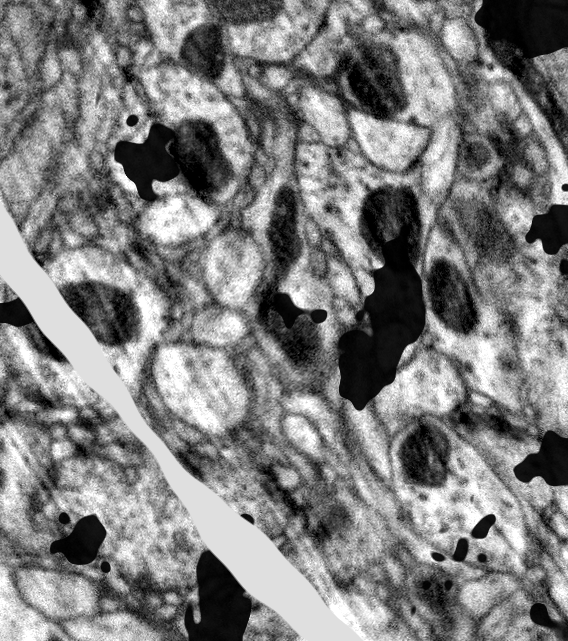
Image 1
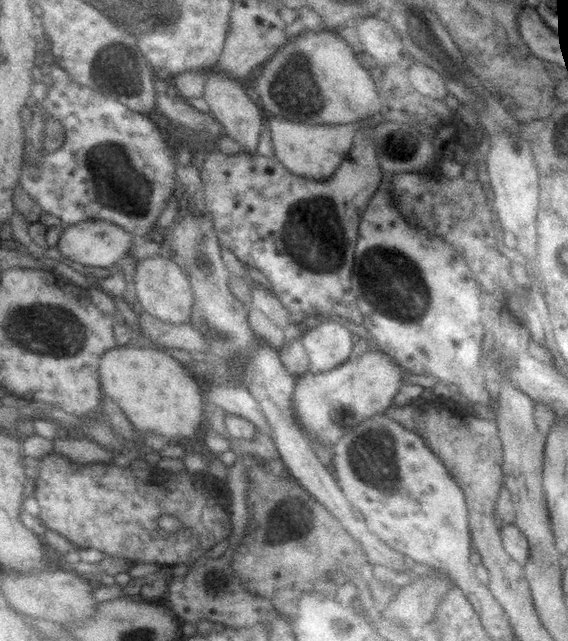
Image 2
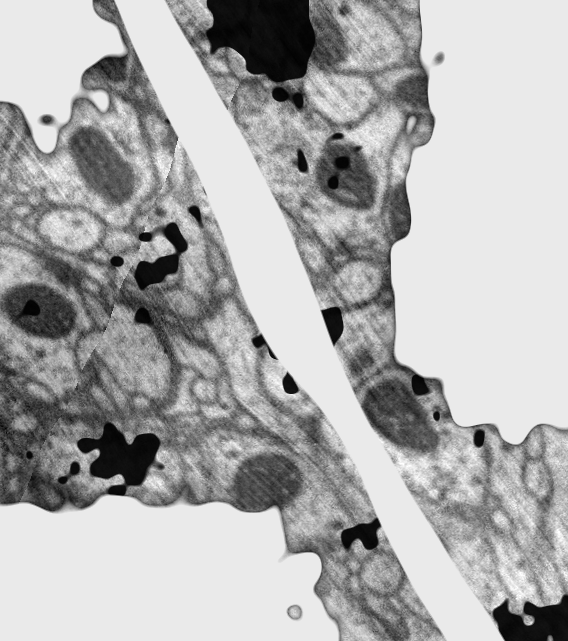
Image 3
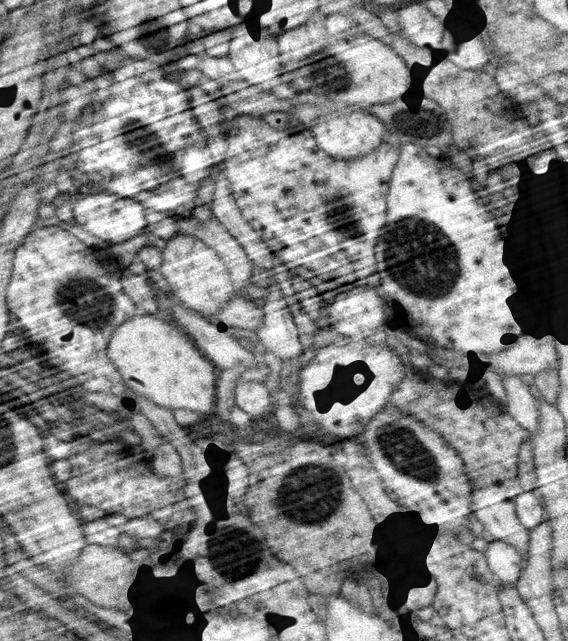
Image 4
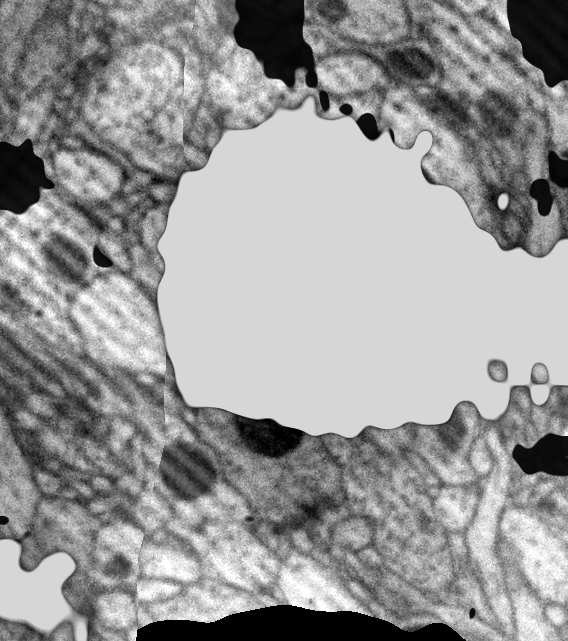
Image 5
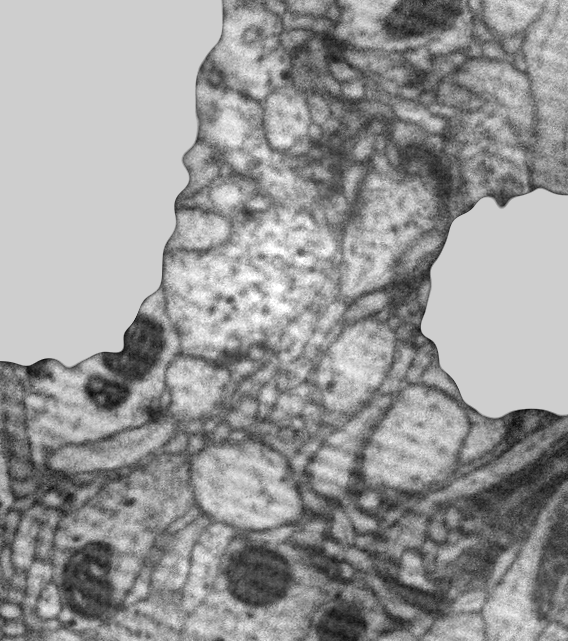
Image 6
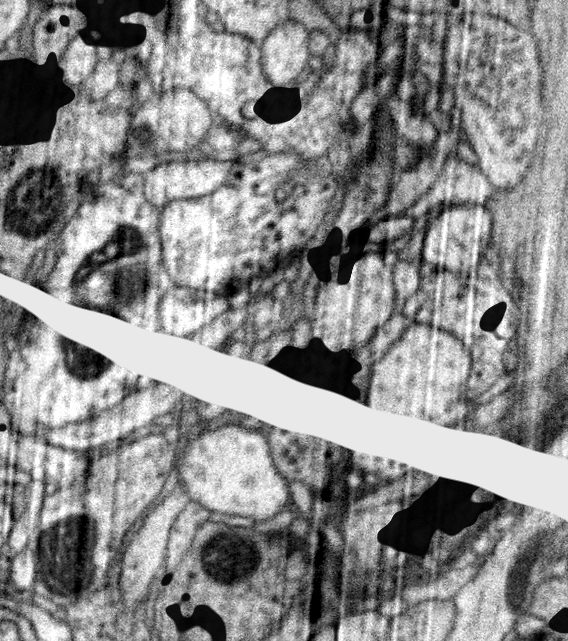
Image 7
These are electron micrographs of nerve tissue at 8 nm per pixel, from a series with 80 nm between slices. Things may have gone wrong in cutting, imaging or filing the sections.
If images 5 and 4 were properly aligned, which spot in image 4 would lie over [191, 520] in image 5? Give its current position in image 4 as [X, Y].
[244, 599]

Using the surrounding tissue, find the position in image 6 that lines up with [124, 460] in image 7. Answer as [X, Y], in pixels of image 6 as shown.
[148, 481]

